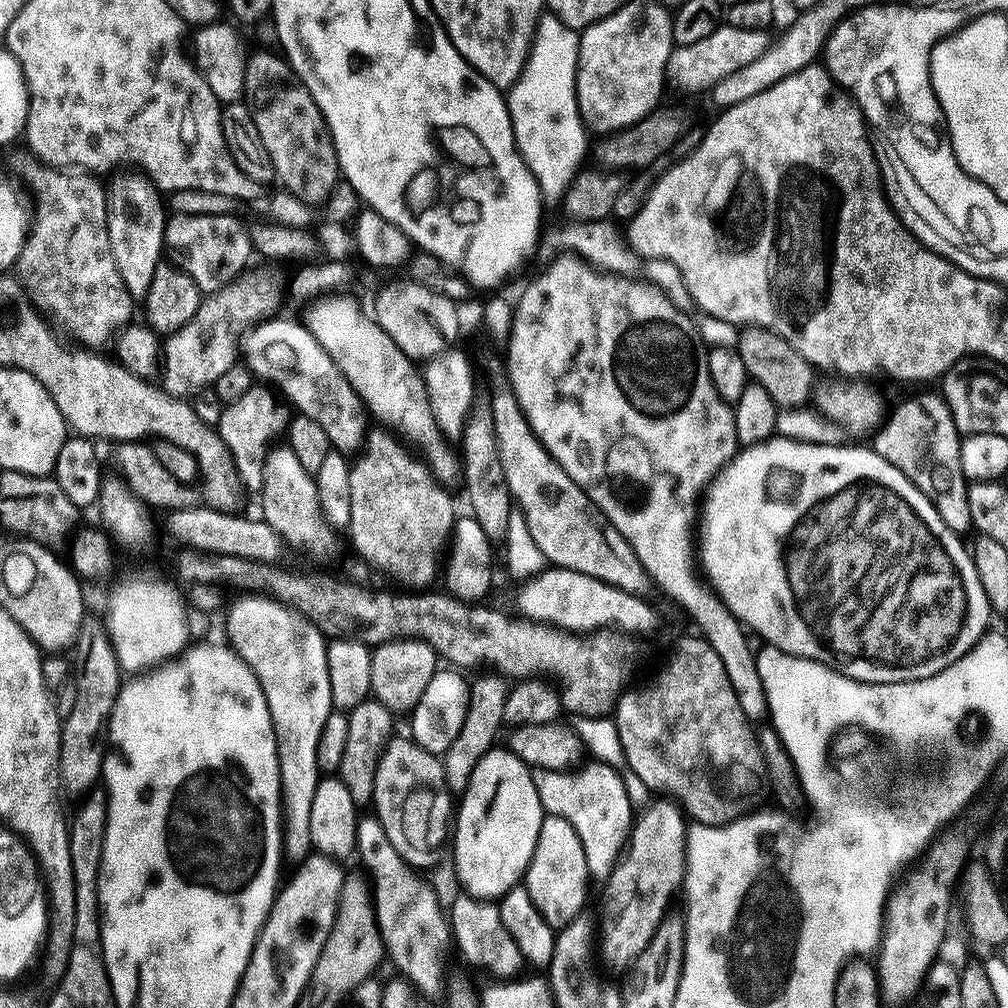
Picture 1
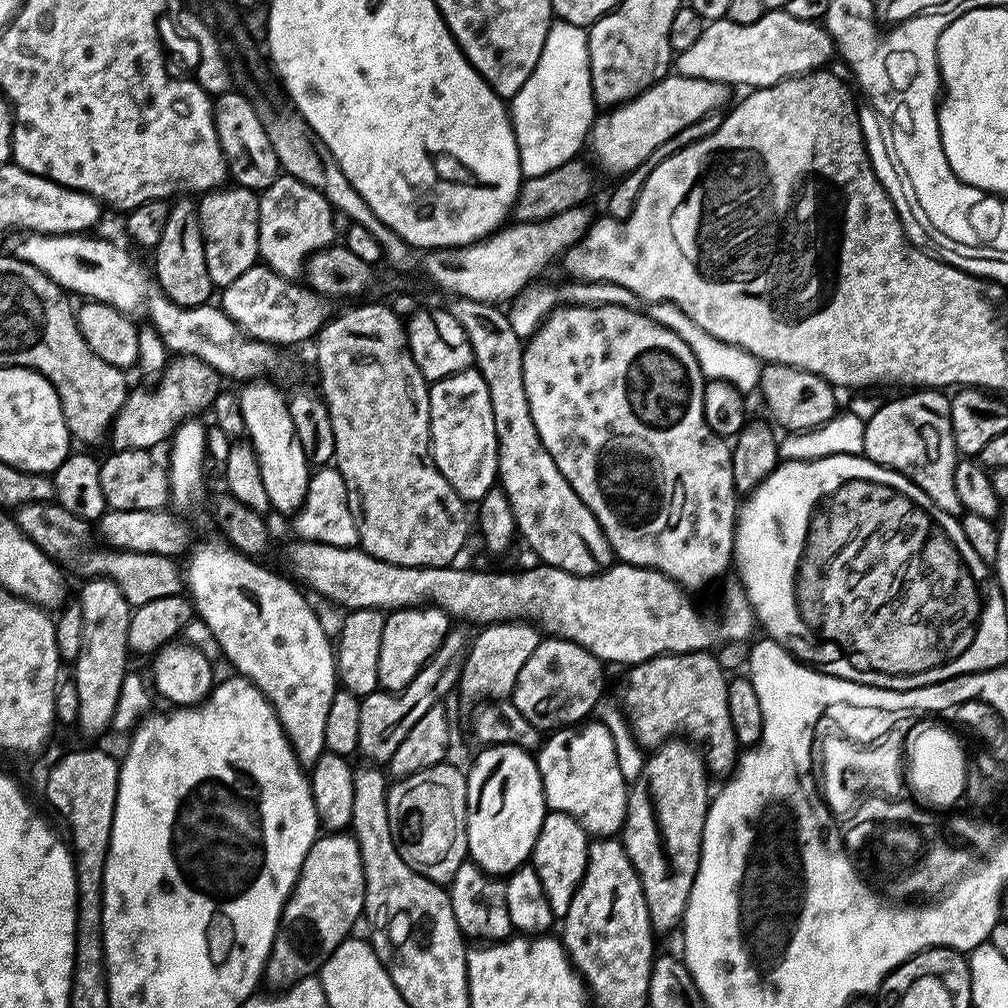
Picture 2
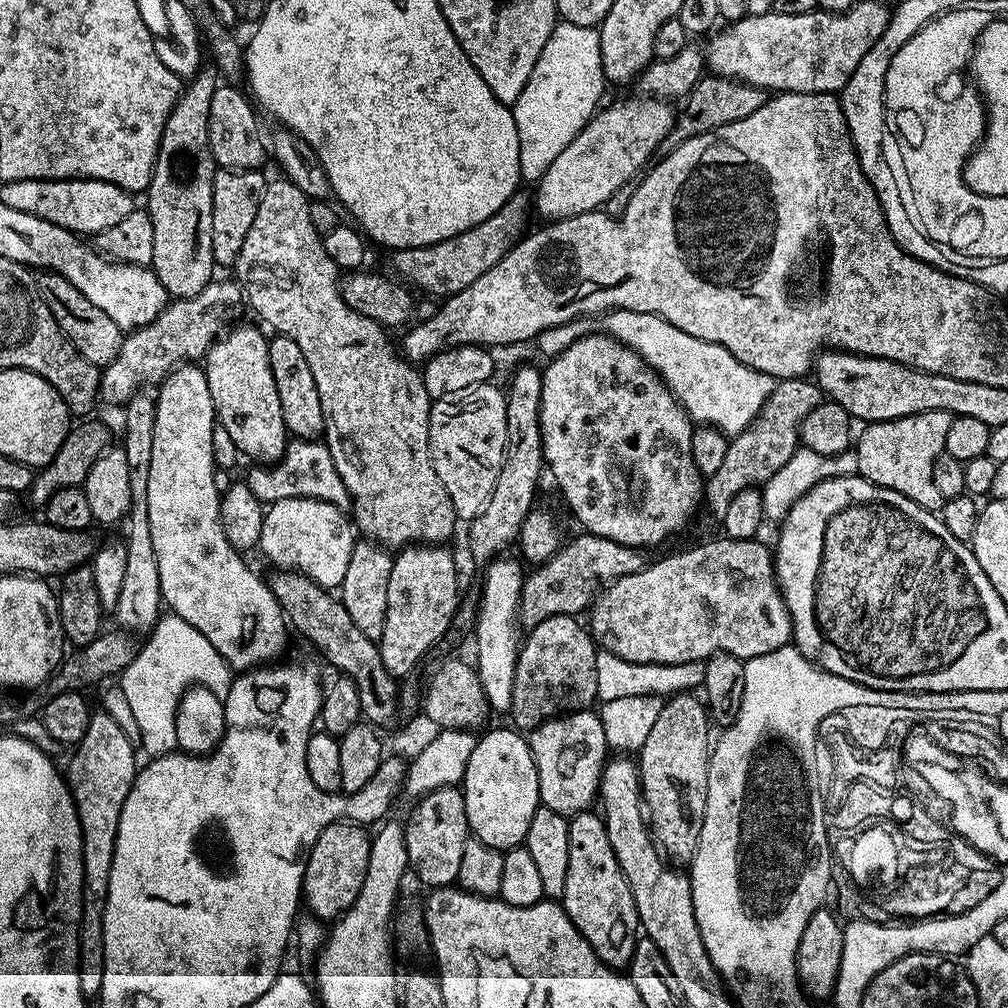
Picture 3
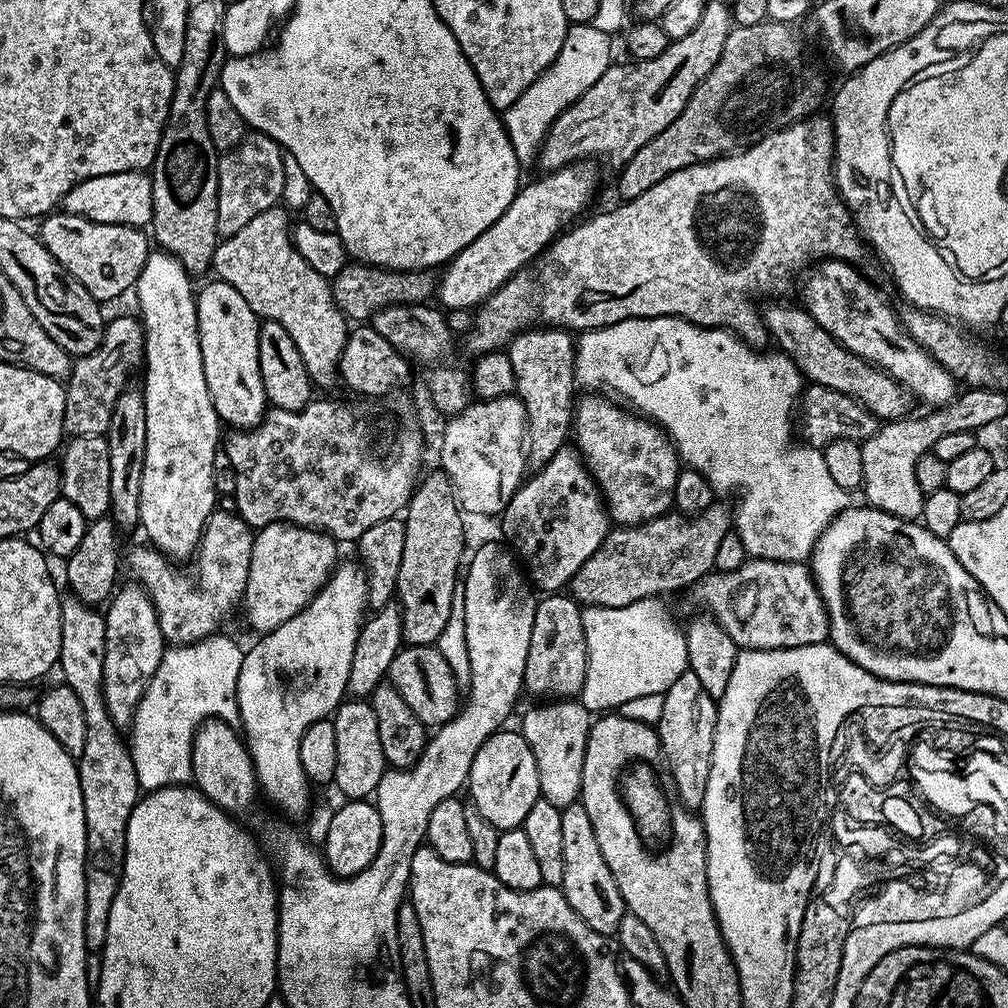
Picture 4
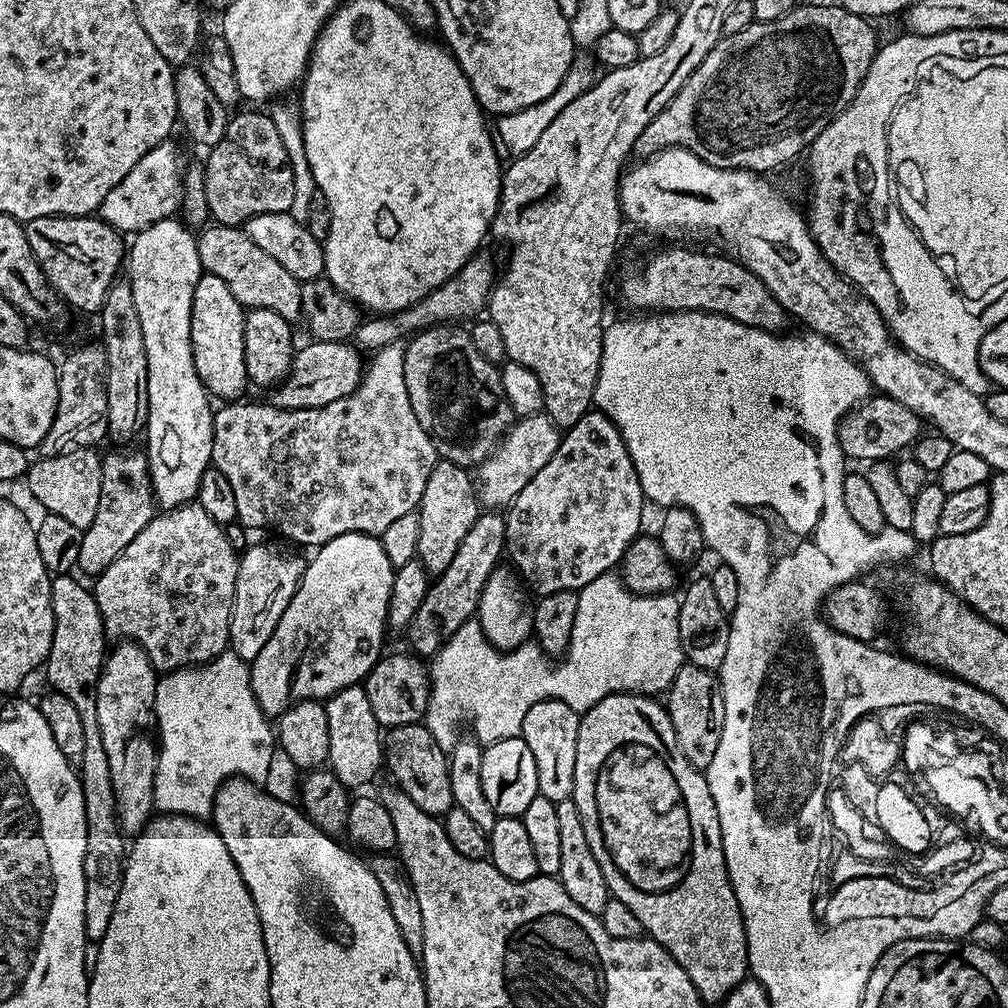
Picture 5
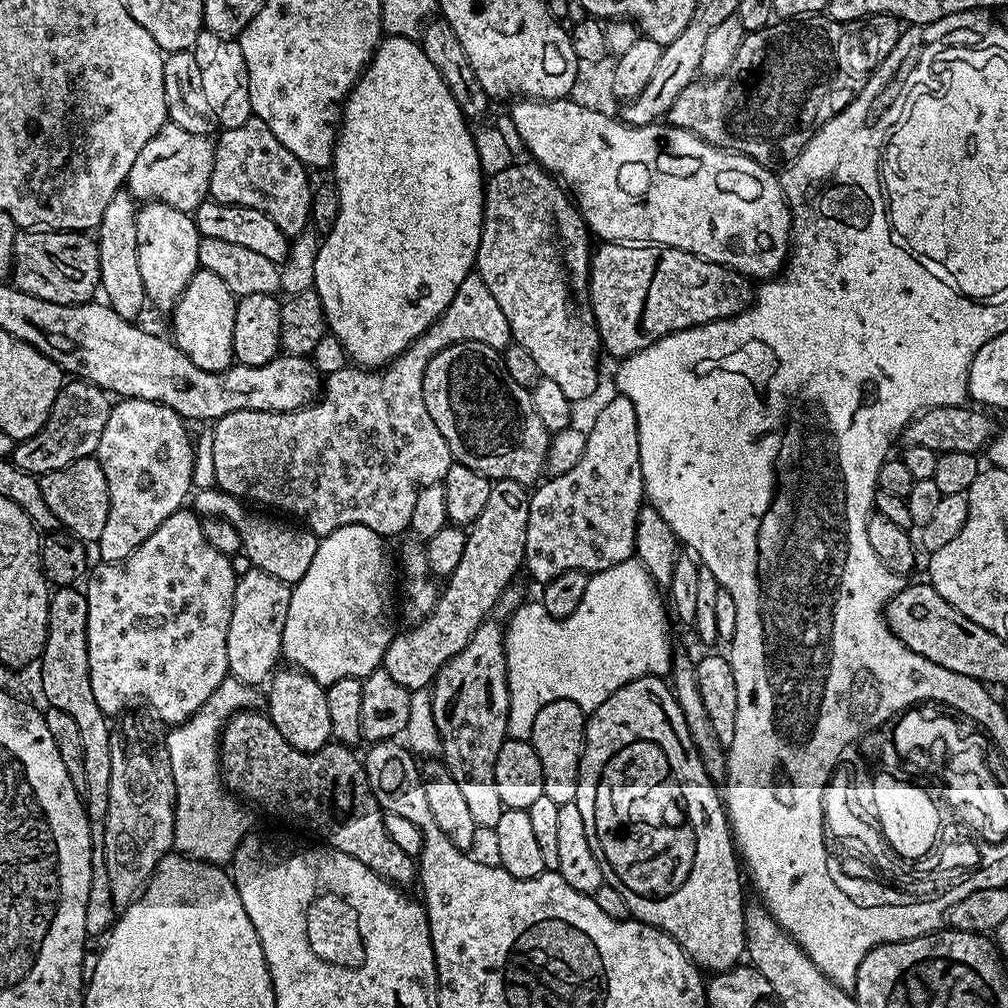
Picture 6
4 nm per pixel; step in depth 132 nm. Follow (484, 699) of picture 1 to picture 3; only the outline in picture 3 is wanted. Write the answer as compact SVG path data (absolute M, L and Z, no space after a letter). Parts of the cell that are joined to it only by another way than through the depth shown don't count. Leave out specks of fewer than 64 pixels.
M580 534L573 544L565 543L560 551L551 556L545 564L537 564L524 577L524 585L521 588L520 614L518 617L525 629L531 630L540 622L546 622L551 616L574 616L579 617L580 611L587 609L595 601L598 593L613 584L618 578L626 574L634 574L642 570L646 563L645 553L638 548L628 548L625 544L614 542L610 538L593 536L591 534Z

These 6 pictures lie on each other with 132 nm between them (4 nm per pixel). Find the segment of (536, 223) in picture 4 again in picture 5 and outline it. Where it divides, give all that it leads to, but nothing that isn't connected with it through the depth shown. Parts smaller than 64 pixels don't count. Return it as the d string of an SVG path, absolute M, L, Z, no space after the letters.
M477 254L466 262L466 266L462 266L460 273L451 276L442 286L438 286L438 290L434 290L414 306L410 306L401 312L376 314L371 318L361 319L354 337L355 347L360 350L365 350L364 348L369 348L369 350L385 348L426 328L433 327L437 322L464 322L460 320L466 319L467 316L473 315L472 317L475 317L485 311L488 297L492 295L497 279L498 268L495 268L484 257L484 254Z

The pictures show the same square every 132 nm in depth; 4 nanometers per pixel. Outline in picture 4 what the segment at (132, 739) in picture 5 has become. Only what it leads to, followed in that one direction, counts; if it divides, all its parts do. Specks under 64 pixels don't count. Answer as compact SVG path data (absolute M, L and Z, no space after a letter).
M128 582L107 601L104 612L106 622L106 658L104 659L104 705L116 727L124 730L131 725L138 702L158 670L166 651L166 641L158 626L154 602L138 584Z

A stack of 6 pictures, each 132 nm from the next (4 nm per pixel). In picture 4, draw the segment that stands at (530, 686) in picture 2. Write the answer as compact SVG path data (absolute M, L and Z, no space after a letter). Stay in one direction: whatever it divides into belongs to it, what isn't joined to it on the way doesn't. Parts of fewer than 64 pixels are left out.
M559 592L541 597L534 614L534 630L530 630L530 654L526 654L524 692L540 696L541 701L555 702L579 697L586 682L586 630L582 608L571 595Z

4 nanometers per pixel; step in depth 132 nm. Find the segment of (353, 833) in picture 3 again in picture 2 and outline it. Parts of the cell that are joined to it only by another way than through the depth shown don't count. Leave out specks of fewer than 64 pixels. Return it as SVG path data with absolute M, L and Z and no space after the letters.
M347 831L328 832L317 835L315 842L306 854L306 862L302 862L302 870L292 887L292 893L284 904L280 915L280 925L264 967L263 979L268 980L269 989L283 990L289 988L294 982L313 975L324 964L324 960L337 946L350 936L356 919L364 916L364 871L362 858L358 850L355 836Z

